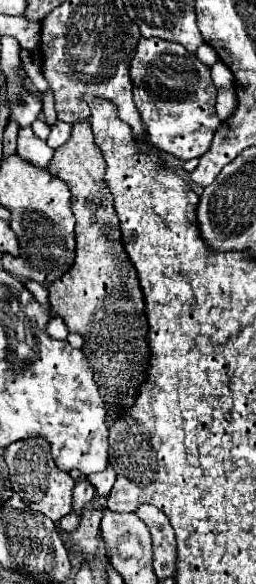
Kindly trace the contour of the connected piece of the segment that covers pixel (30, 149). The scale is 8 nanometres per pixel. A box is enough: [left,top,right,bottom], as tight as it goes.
[18,127,54,169]

